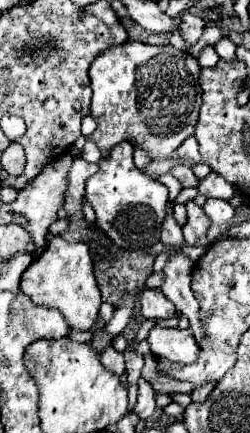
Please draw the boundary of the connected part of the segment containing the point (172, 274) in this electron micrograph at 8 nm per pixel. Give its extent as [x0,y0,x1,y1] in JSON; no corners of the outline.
[161,252,205,342]

